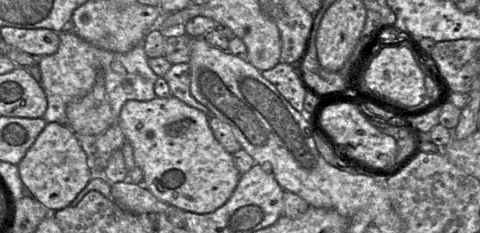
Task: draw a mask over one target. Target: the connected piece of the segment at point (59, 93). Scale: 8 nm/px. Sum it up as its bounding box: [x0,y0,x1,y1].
[17,23,159,125]

